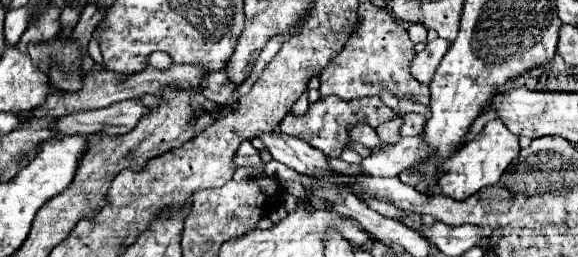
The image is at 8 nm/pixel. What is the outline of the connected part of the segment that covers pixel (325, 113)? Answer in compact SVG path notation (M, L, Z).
M379 97L353 99L351 103L343 103L343 99L341 101L339 99L319 99L317 103L309 105L309 111L303 117L295 117L289 113L281 121L281 131L309 143L311 147L323 151L327 157L339 157L345 143L349 141L349 135L347 135L349 127L353 127L357 123L367 123L371 127L377 127L391 117L395 117L393 111L389 107L385 107Z

